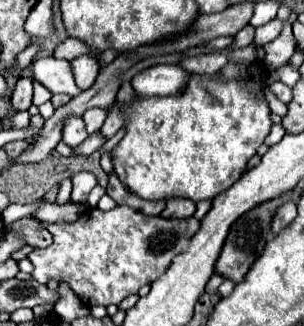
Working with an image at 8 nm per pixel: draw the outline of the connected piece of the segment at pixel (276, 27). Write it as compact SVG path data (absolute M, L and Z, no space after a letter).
M278 18L255 29L254 44L264 46L275 40L282 32L284 23Z

